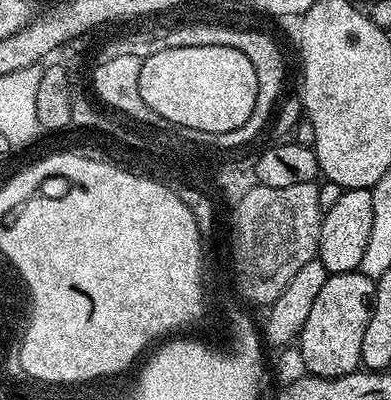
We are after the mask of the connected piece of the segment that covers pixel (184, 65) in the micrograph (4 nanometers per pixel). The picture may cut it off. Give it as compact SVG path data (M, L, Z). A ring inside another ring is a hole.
M184 46L180 49L160 50L158 54L152 54L151 57L143 59L142 69L140 70L140 78L138 79L138 93L142 95L146 104L150 107L151 113L163 116L163 121L171 124L177 124L180 127L188 127L198 133L218 132L218 131L235 131L240 126L251 123L254 107L258 104L258 96L260 97L260 89L258 79L256 78L256 70L252 66L252 62L248 62L248 58L240 50L229 48L228 46Z

